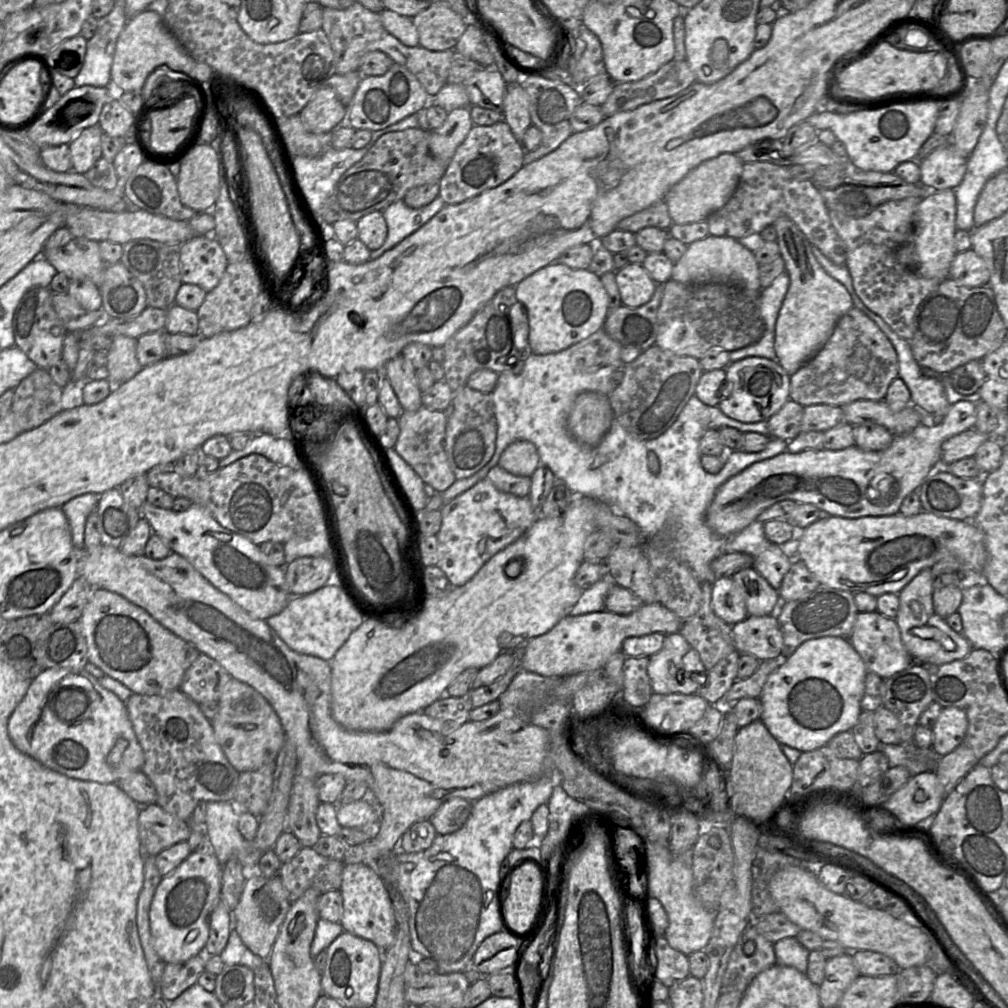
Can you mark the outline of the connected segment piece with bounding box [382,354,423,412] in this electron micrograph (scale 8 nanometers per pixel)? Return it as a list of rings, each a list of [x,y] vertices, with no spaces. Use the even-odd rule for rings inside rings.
[[[402,354],[388,361],[382,374],[390,381],[404,411],[414,412],[423,406],[416,370]]]

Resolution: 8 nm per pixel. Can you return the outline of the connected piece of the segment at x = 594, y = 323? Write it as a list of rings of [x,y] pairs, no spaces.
[[[560,262],[551,263],[535,271],[534,273],[527,276],[523,280],[521,280],[515,286],[515,296],[516,296],[517,301],[520,302],[524,306],[527,312],[529,345],[530,345],[531,352],[536,355],[545,355],[545,354],[559,352],[587,338],[588,336],[596,332],[597,330],[602,329],[603,323],[609,313],[608,294],[603,284],[601,283],[600,278],[593,272],[589,271],[588,269],[573,269]]]

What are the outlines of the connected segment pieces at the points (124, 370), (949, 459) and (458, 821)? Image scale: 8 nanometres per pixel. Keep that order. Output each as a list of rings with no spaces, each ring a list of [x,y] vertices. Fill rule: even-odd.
[[[124,335],[113,337],[106,364],[108,379],[113,386],[127,382],[142,370],[136,356],[136,343],[137,339]]]
[[[973,428],[952,436],[941,446],[943,467],[948,467],[963,458],[974,457],[978,447],[990,438],[995,437],[981,433]]]
[[[463,798],[445,801],[429,819],[436,834],[446,835],[460,829],[471,814],[472,804]]]

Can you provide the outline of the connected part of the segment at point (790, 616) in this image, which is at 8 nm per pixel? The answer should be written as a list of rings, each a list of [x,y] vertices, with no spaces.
[[[820,586],[807,598],[796,601],[781,602],[775,613],[780,630],[783,634],[781,656],[789,658],[805,641],[826,636],[844,637],[849,639],[852,633],[858,609],[854,593]]]

